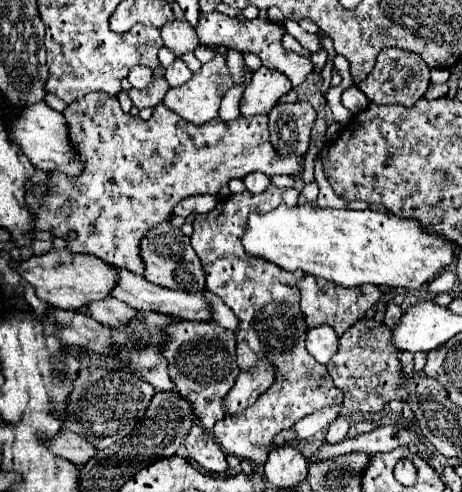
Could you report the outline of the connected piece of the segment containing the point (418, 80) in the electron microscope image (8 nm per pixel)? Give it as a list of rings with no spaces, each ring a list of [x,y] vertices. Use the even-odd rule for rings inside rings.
[[[392,47],[392,49],[380,51],[372,73],[366,77],[366,81],[358,85],[358,89],[368,97],[368,101],[376,105],[412,107],[418,99],[424,97],[428,85],[430,85],[430,69],[424,63],[424,59],[418,53],[410,53],[410,51]]]

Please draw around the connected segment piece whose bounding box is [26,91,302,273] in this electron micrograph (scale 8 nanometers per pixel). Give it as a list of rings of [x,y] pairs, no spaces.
[[[102,91],[86,95],[64,109],[64,119],[68,123],[70,143],[80,157],[84,169],[80,175],[70,177],[60,171],[48,173],[42,191],[38,185],[28,187],[26,203],[32,211],[32,221],[36,231],[50,231],[56,237],[66,241],[66,249],[72,253],[90,253],[104,263],[114,267],[130,269],[132,273],[142,273],[144,263],[140,259],[140,239],[146,235],[152,225],[170,219],[176,203],[190,195],[218,195],[220,187],[234,177],[244,177],[252,171],[260,171],[268,177],[272,175],[296,175],[300,167],[298,157],[280,159],[272,145],[268,143],[268,121],[266,115],[238,117],[236,121],[224,123],[218,117],[204,127],[192,127],[184,119],[176,119],[172,111],[164,105],[158,105],[148,121],[132,117],[120,109],[118,97],[104,95]]]

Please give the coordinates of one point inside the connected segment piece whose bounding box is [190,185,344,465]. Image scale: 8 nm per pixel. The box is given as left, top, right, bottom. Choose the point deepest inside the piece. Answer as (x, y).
(265, 298)

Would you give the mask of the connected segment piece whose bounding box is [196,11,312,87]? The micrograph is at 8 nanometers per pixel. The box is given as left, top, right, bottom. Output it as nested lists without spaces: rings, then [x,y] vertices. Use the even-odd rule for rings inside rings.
[[[212,11],[212,13],[200,13],[196,33],[198,33],[198,41],[202,45],[226,45],[226,47],[238,49],[240,53],[248,51],[248,53],[258,55],[264,67],[270,67],[274,71],[280,71],[282,75],[286,75],[292,81],[294,87],[300,85],[306,79],[308,73],[312,73],[312,61],[310,59],[300,57],[298,53],[288,51],[288,49],[282,47],[284,27],[278,25],[278,23],[262,21],[262,19],[238,21],[236,17],[228,17],[228,15],[222,15],[218,11]]]

